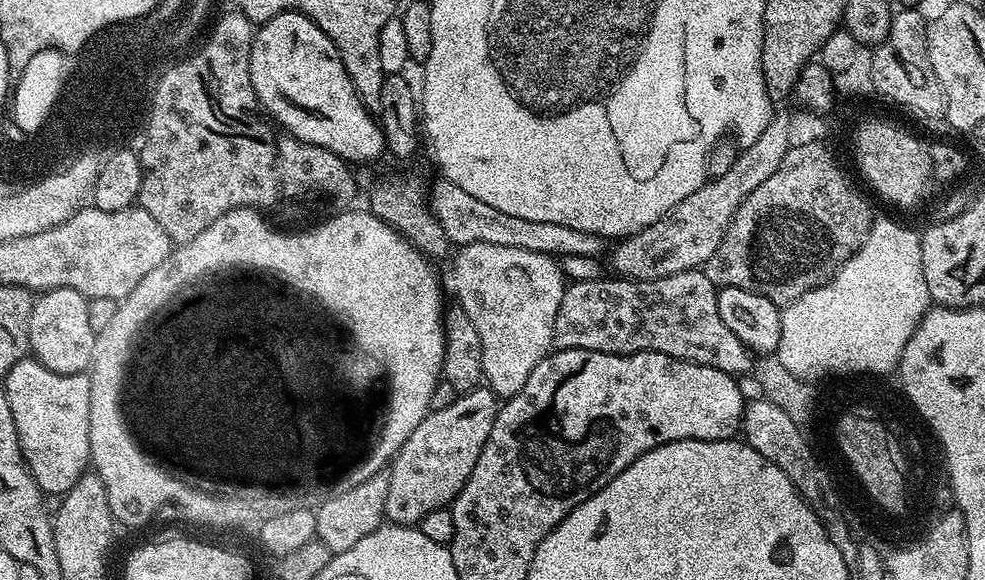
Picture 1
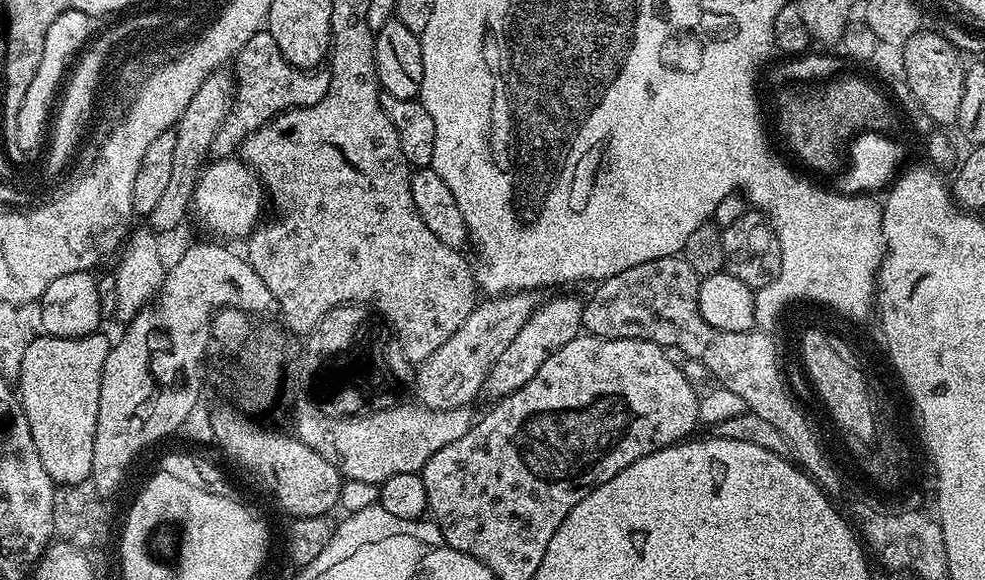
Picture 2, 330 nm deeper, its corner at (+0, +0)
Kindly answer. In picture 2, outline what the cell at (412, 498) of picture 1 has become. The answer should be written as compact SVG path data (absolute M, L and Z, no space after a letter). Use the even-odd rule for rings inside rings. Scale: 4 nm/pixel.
M556 296L553 300L546 301L545 304L543 301L532 313L526 326L518 330L514 342L510 342L506 350L502 350L502 358L498 358L498 362L494 362L494 366L488 371L487 391L496 392L497 397L509 396L514 394L514 390L526 386L526 382L530 382L530 378L538 374L538 366L542 366L542 362L546 362L550 354L554 354L559 348L566 346L566 342L581 335L580 319L583 313L584 300L581 297Z

